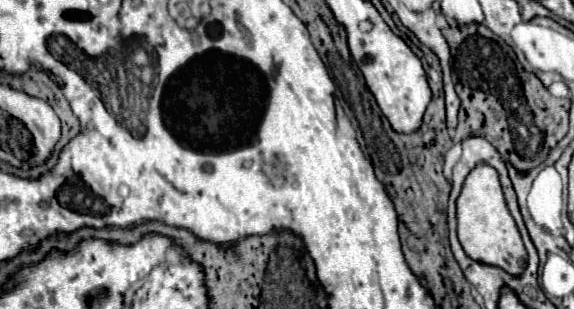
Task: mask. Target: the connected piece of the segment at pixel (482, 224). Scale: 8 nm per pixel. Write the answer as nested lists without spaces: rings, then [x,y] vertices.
[[[488,164],[474,166],[464,180],[462,192],[456,200],[456,208],[458,208],[458,238],[464,252],[468,252],[472,260],[480,260],[484,264],[496,264],[506,272],[520,276],[528,256],[522,244],[522,236],[516,228],[516,222],[506,206],[506,198],[496,168]]]

